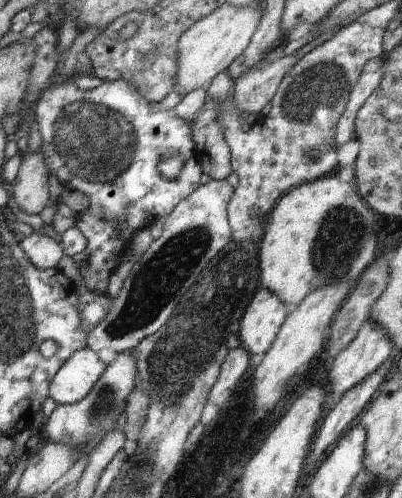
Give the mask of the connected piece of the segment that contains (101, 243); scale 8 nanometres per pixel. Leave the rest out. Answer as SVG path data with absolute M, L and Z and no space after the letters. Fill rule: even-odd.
M64 77L61 81L47 86L34 104L38 132L42 137L41 153L45 156L48 171L64 189L89 196L87 212L75 218L75 226L87 240L89 255L78 264L78 269L85 288L101 294L106 292L109 277L119 266L123 253L131 247L137 231L150 229L157 220L167 218L168 213L200 185L199 178L204 172L197 160L191 128L186 120L175 114L175 109L151 110L151 103L121 79L104 81L91 90L77 88L74 79ZM167 150L173 150L183 158L183 170L177 180L165 180L157 172L157 162Z

